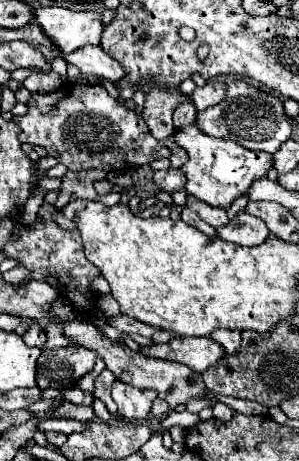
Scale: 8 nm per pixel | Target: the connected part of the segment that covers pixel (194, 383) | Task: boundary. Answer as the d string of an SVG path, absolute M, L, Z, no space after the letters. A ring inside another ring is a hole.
M74 319L70 325L64 327L64 333L74 343L78 343L78 345L82 345L86 349L96 351L104 359L106 367L116 375L116 379L120 379L120 381L124 381L128 385L140 387L140 389L154 389L158 393L158 397L164 399L170 405L170 409L176 409L178 405L186 403L192 397L198 397L206 389L204 381L202 381L202 375L196 373L196 371L192 371L190 367L186 367L182 363L152 359L152 357L146 357L142 353L136 353L126 343L118 343L118 341L112 341L112 339L104 337L90 321Z

